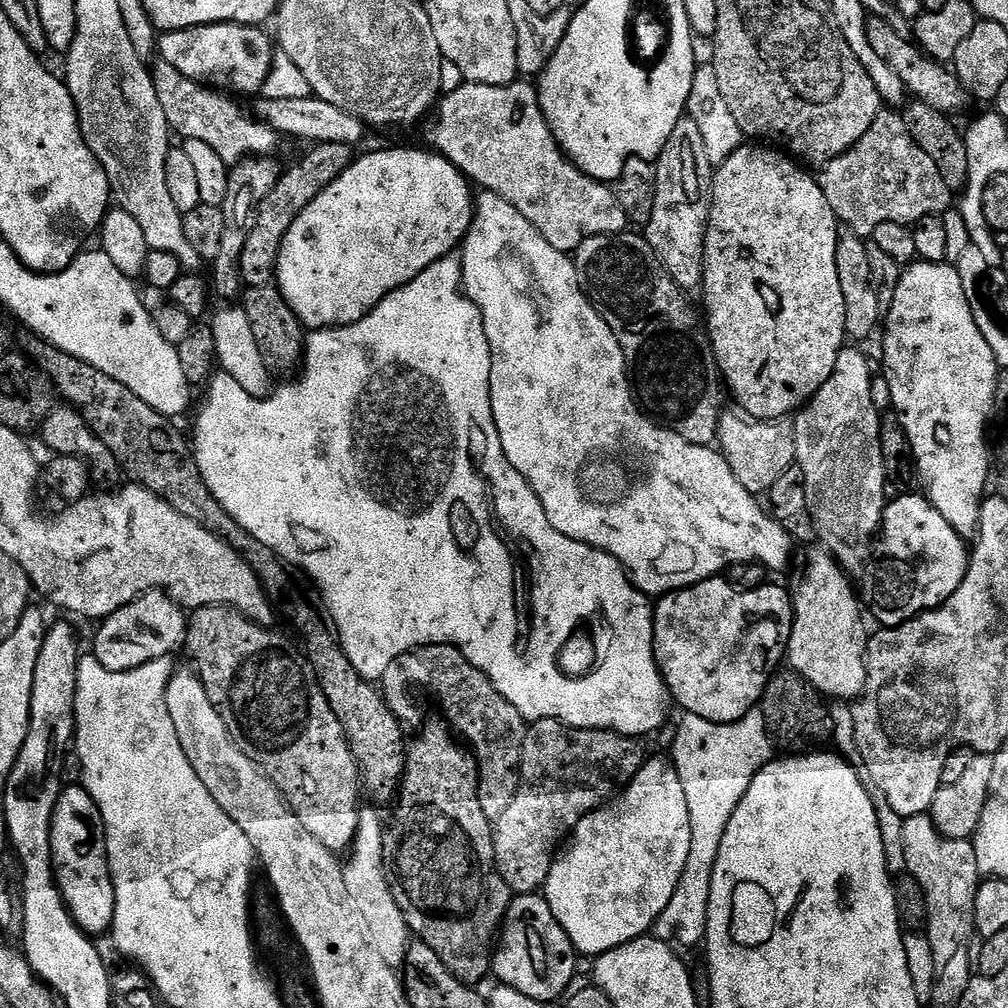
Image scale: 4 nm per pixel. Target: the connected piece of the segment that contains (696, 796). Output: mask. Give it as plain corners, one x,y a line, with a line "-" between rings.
752,709
733,723
712,723
688,713
682,718
670,754
688,803
690,858
686,858
686,870
682,870
674,898
666,902
654,925
654,935
677,950
692,948
707,937
710,882
714,878
714,862
718,862
718,849
722,847
722,834
726,834
726,826
750,782
774,756
774,741
759,709

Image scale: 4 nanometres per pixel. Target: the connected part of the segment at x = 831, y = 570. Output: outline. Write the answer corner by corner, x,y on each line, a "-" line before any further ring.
827,551
812,552
808,556
808,565
804,568
804,577
800,585
794,588
792,598
792,633
788,643
786,657
791,671
806,678
825,697
833,701
852,702
864,695
868,684
868,641
869,629
864,629
864,620
860,617
860,600
852,589
849,577
843,568
832,559

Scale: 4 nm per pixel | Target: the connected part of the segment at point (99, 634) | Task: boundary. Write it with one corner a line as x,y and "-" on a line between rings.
143,592
134,602
122,606
114,614
110,614
99,625
96,632
96,649
94,655
97,662
106,666
111,672
129,672
151,660
163,656
172,656
175,648
185,643
186,640
186,612
179,604
175,604
164,592

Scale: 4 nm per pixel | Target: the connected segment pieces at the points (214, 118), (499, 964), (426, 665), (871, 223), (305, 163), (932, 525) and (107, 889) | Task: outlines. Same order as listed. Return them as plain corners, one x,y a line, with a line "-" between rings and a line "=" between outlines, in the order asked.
157,59
150,68
154,90
158,94
158,102
162,102
162,110
166,110
166,122
173,133
176,132
184,140
206,142
214,154
222,158
226,165
233,166
249,158
268,158
272,151
282,142
281,137
269,124
255,115
243,112
235,104
231,95
215,88
194,82
194,78
186,78
170,62
=
520,894
513,899
498,936
491,971
500,984
510,986
526,998
559,1001
567,983
575,976
576,947
554,918
548,901
540,894
=
427,644
394,658
394,662
386,666
382,677
384,700
401,725
419,725
420,712
412,705
408,688
425,688
440,699
448,715
447,723
472,743
470,748
480,769
480,801
486,818
494,822
506,814
506,806
516,797
520,759
529,729
524,715
514,710
514,706
498,694
494,682
490,682
490,678
486,678
486,674
473,666
453,644
=
882,110
874,126
858,138
850,150
819,169
818,179
830,210
847,231
871,238
882,222
913,225
927,216
939,216
954,204
953,189
942,182
934,158
910,138
903,115
896,110
=
322,143
313,145
310,152
306,153
294,166
286,168
275,184
273,190
264,198
259,208
258,220
249,235
241,258
242,281
247,287
267,287
275,279
277,258
280,256
281,242
293,225
294,219
298,218
302,210
306,208
318,196
318,194
337,180
355,160
356,154
353,145
346,143
=
900,494
897,497
897,500
889,499
884,509
882,535
878,540
878,559
875,561
876,588
880,591
879,623
885,628
896,628
923,612
930,612
948,603
948,599
961,591
964,576
970,571
970,552
967,547
964,549
965,541
960,533
953,530
950,522
938,514
927,495
=
68,786
61,791
56,809
52,815
52,867
56,873
56,886
60,889
64,905
77,924
89,937
97,938
109,931
114,918
114,882
108,865
106,854
106,838
102,814
90,798
90,794
82,786

